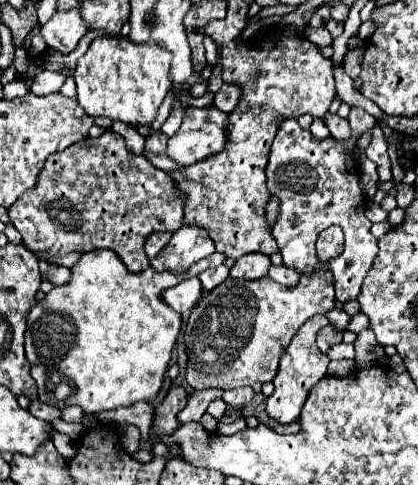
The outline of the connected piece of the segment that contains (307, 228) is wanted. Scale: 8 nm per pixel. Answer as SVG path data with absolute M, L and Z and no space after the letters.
M352 107L348 121L351 127L348 141L316 139L312 133L304 131L296 119L282 121L274 137L268 161L268 189L272 195L280 197L280 215L272 227L272 235L282 249L282 259L288 267L302 275L316 273L320 267L316 255L318 233L330 225L340 225L344 229L344 253L326 263L326 269L334 277L334 291L340 303L358 297L362 281L378 253L378 239L370 233L372 223L364 215L366 199L362 199L360 189L360 168L353 168L359 165L353 151L357 147L356 139L363 133L370 133L376 119L364 109Z

